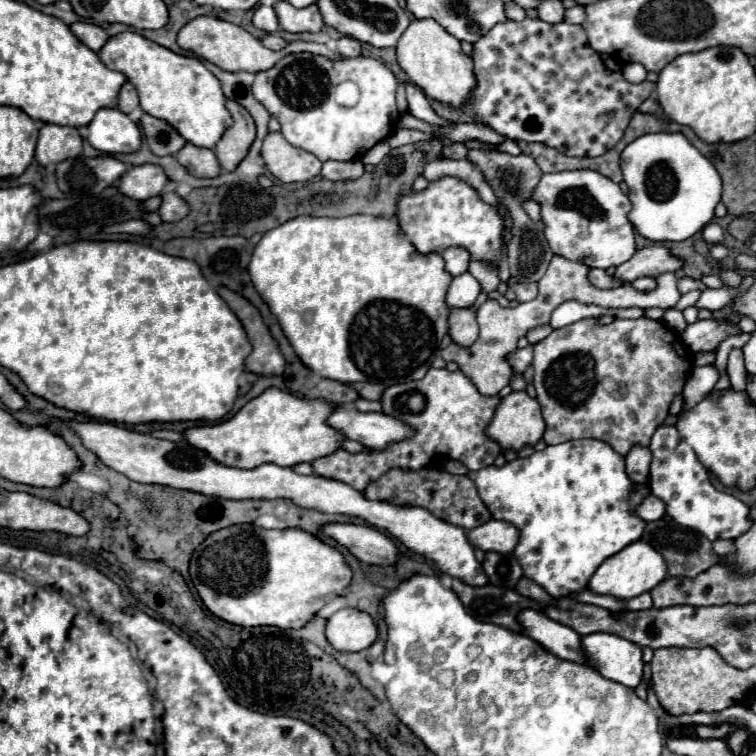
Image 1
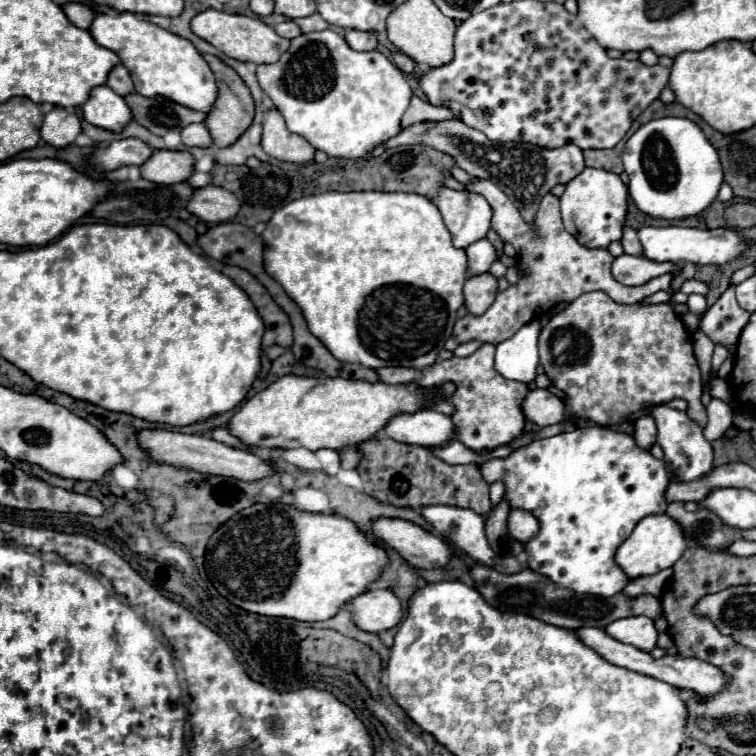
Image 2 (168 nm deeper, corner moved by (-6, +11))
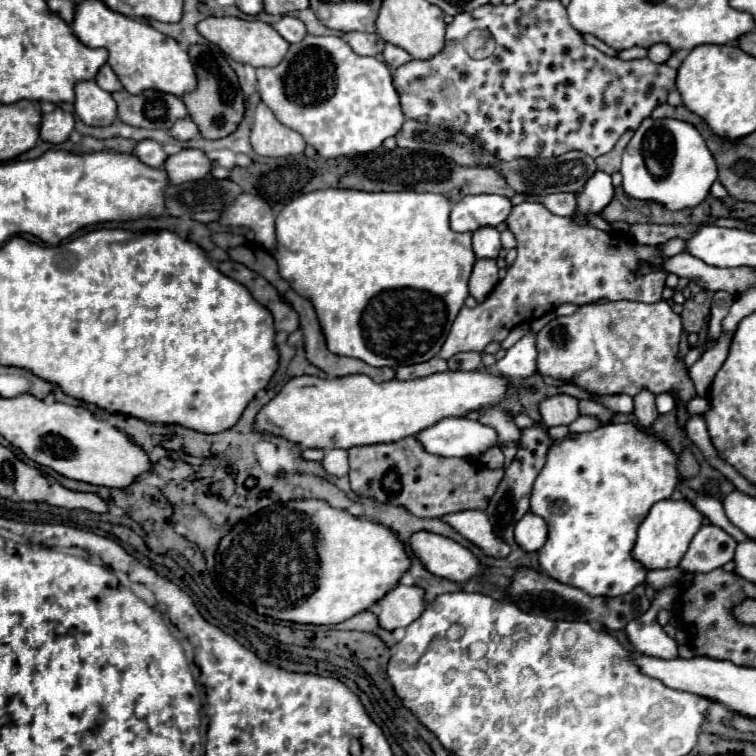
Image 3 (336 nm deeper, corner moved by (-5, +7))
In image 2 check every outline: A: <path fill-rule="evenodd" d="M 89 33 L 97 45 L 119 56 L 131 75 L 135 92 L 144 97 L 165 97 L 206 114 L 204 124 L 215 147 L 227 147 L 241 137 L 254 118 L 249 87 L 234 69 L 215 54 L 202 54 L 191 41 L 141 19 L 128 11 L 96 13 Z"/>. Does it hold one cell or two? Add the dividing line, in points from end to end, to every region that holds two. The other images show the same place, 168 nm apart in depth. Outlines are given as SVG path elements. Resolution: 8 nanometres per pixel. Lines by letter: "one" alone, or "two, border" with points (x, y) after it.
A: two, border (203, 54), (203, 60), (212, 72), (215, 84), (215, 99), (206, 114)

